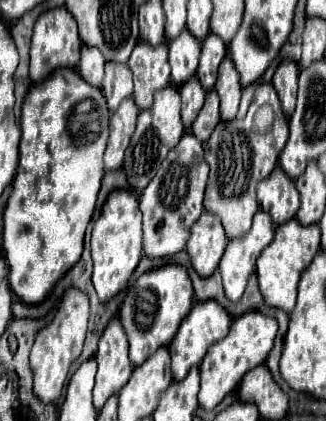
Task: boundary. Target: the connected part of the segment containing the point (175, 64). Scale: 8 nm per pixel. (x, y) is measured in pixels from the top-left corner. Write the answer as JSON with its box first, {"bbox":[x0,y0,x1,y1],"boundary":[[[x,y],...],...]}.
{"bbox":[168,29,200,85],"boundary":[[[184,29],[176,39],[168,43],[170,49],[170,67],[172,67],[172,85],[182,85],[190,75],[196,73],[200,59],[200,39],[196,39],[188,29]]]}

